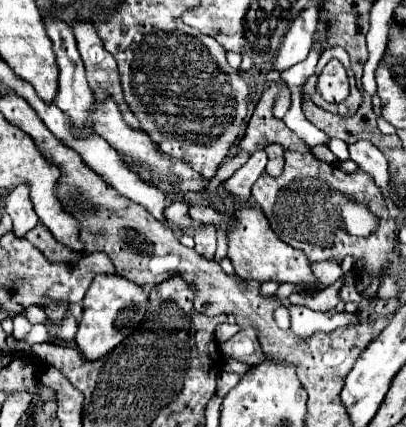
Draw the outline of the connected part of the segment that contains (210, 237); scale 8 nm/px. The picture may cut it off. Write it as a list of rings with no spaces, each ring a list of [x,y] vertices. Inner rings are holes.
[[[207,225],[207,229],[203,229],[203,233],[195,233],[195,251],[207,259],[215,257],[215,249],[217,249],[217,233],[213,229],[213,225]]]

